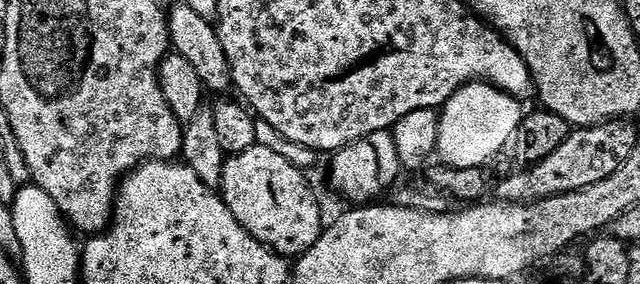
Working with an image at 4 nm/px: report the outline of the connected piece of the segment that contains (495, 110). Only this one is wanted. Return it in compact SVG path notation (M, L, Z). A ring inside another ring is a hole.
M472 81L463 85L441 106L437 160L445 166L465 170L489 164L513 140L524 118L523 104L495 85Z

